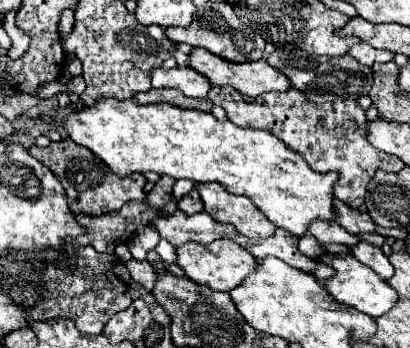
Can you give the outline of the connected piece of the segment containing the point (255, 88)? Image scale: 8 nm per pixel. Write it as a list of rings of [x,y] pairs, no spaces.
[[[195,48],[193,54],[189,56],[189,62],[191,62],[189,66],[195,68],[197,72],[201,72],[203,76],[207,76],[213,86],[225,86],[225,84],[229,84],[229,86],[233,86],[239,94],[249,96],[249,98],[257,98],[259,94],[269,92],[269,90],[273,90],[273,92],[285,92],[285,90],[291,90],[291,88],[293,88],[291,82],[289,82],[289,78],[287,78],[283,72],[273,70],[273,66],[269,66],[265,60],[235,64],[235,62],[227,62],[227,60],[215,56],[215,54],[211,54],[211,52],[207,52],[205,48]]]

